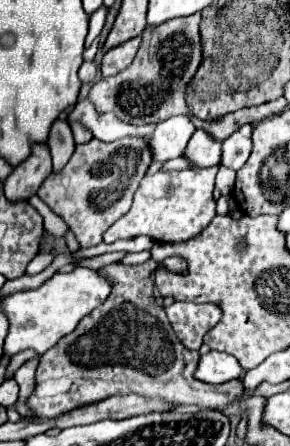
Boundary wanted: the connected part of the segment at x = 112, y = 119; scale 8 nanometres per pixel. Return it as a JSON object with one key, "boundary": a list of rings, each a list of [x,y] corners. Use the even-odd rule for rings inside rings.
{"boundary":[[[84,99],[80,103],[76,103],[76,107],[70,111],[68,115],[68,123],[76,123],[76,121],[82,121],[82,125],[92,131],[92,135],[100,141],[116,141],[116,139],[122,139],[122,137],[132,137],[132,135],[138,135],[138,137],[148,137],[152,135],[154,131],[154,125],[142,125],[142,127],[132,127],[120,119],[116,119],[116,115],[112,113],[104,113],[104,115],[98,115],[94,111],[94,105]]]}

